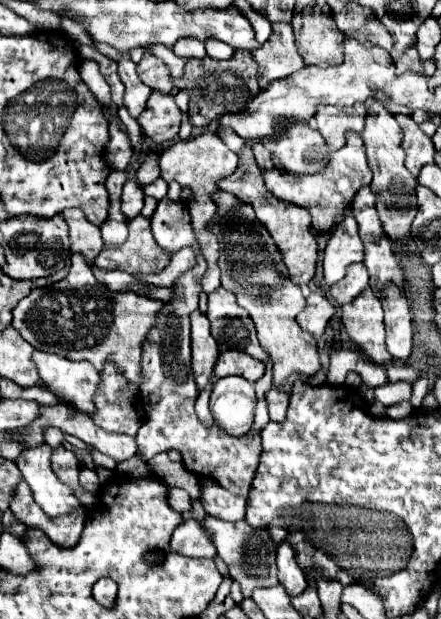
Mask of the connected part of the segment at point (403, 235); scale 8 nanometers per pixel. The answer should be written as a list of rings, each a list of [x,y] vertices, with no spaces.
[[[375,101],[369,107],[367,117],[365,117],[365,127],[361,131],[361,139],[365,141],[369,169],[373,171],[371,191],[377,195],[375,207],[377,207],[379,219],[383,223],[383,231],[391,241],[405,243],[409,239],[409,229],[411,229],[413,217],[417,213],[417,201],[415,201],[417,179],[405,167],[405,151],[401,145],[403,143],[401,127],[399,127],[395,115],[391,115],[383,103]]]

